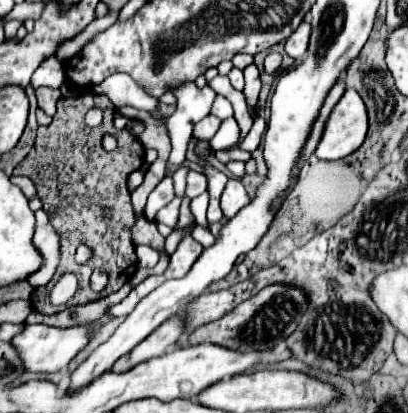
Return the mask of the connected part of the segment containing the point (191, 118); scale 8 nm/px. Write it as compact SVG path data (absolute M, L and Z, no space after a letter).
M185 83L183 87L177 87L173 93L177 97L177 109L173 115L166 117L165 121L167 135L171 139L171 173L175 173L179 165L185 161L191 131L197 121L211 113L211 105L215 99L215 91L209 85L199 89L195 87L195 83Z

